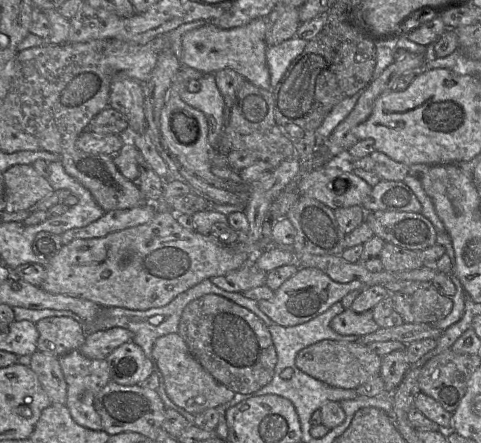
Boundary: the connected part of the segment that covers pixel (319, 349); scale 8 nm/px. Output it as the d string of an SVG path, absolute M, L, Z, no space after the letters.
M326 339L300 350L295 364L302 372L328 385L356 389L379 375L381 357L361 343Z

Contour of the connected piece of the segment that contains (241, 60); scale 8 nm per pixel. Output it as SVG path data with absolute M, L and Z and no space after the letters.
M266 17L252 20L248 24L231 29L220 28L213 23L187 32L182 38L183 51L180 52L180 62L182 66L188 66L202 73L216 73L219 70L230 68L241 74L247 81L252 84L272 91L270 82L270 72L266 61L266 51L268 45L265 42Z

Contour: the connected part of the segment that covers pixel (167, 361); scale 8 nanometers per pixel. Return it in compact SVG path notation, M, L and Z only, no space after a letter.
M171 333L158 338L154 343L152 355L163 374L165 389L169 398L192 415L208 408L216 408L234 397L233 391L217 382L200 365L178 333Z

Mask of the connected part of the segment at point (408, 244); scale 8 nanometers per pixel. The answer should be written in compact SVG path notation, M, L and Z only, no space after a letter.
M367 212L366 222L375 236L404 249L422 251L436 244L437 230L416 212Z

